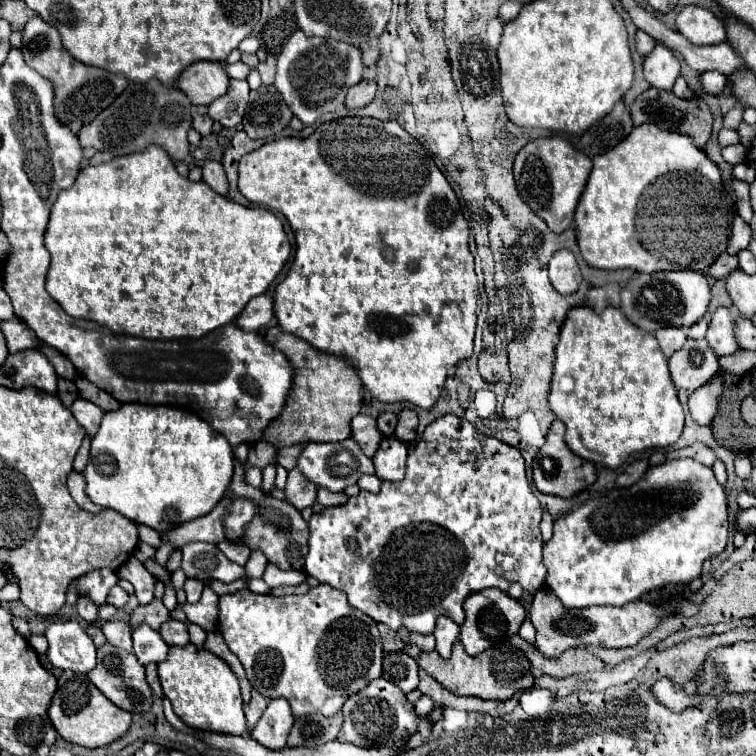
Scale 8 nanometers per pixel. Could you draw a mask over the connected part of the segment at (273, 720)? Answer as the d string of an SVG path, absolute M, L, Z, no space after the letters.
M284 698L278 700L268 700L268 706L250 732L252 738L256 738L262 746L268 746L272 750L280 750L286 746L290 728L294 724L292 710Z

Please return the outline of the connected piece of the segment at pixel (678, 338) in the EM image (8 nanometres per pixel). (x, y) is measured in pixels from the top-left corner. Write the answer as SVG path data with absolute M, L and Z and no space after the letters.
M664 328L664 330L656 330L656 338L660 348L664 350L666 356L672 356L676 350L680 350L680 346L684 346L686 342L686 334L680 328Z

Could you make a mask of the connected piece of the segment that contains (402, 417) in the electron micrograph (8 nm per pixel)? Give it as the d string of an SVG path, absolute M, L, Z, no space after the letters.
M404 408L398 414L398 426L394 430L394 436L406 444L412 444L416 440L416 428L418 428L418 416L414 410Z

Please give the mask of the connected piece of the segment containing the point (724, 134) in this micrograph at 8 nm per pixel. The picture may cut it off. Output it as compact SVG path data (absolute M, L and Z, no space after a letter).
M722 128L722 130L720 130L720 134L718 134L718 142L720 142L720 146L738 144L738 142L740 142L738 130L728 130L728 128Z

